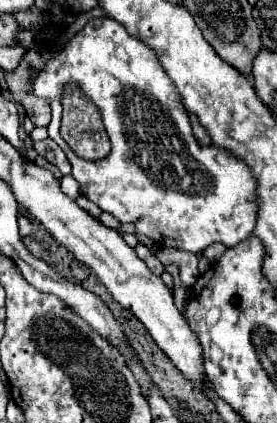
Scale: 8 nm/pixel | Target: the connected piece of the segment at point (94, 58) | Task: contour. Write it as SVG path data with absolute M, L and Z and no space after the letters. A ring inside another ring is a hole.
M97 18L97 20L87 22L87 26L85 26L79 34L75 34L75 36L67 42L67 46L65 46L59 54L55 54L55 58L51 58L51 62L47 62L47 66L43 68L43 72L39 72L39 76L35 78L33 90L35 90L35 94L37 94L39 98L47 98L47 100L51 102L53 116L51 116L51 122L49 122L49 126L47 126L49 138L53 138L53 140L63 148L63 152L65 152L69 164L73 166L71 176L79 182L81 194L83 194L87 200L91 200L93 204L97 204L103 212L109 212L111 216L115 216L121 224L135 224L135 226L137 226L137 232L143 234L143 236L147 236L147 238L151 238L157 246L179 248L179 250L193 252L193 254L203 252L207 246L211 246L211 244L215 244L215 242L221 242L221 244L225 244L225 246L235 246L235 244L239 244L241 240L245 240L245 238L249 238L249 236L253 234L259 202L257 202L257 180L255 180L255 176L251 174L251 168L249 168L247 164L243 164L241 158L237 158L235 154L231 154L231 150L225 150L225 148L219 150L219 146L213 146L213 144L211 144L211 146L203 146L203 144L193 136L189 114L187 114L187 110L185 110L185 106L183 106L183 102L181 102L181 96L177 94L175 84L171 82L171 78L167 76L167 72L163 70L159 58L157 58L155 52L153 52L149 46L145 46L141 40L137 40L137 38L131 36L131 34L127 34L125 26L121 26L119 22L115 22L115 20L111 20L111 18ZM65 82L75 82L75 84L79 84L81 90L99 106L101 116L103 116L105 130L107 130L107 134L109 134L109 138L111 138L111 146L113 146L113 148L111 148L111 154L109 154L107 158L103 158L103 160L93 160L93 162L91 162L91 160L83 160L83 158L79 158L79 156L67 146L67 142L59 136L59 124L61 124L61 102L59 102L59 96L61 96L61 92L63 92L63 84L65 84Z

